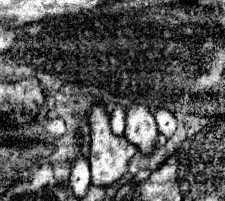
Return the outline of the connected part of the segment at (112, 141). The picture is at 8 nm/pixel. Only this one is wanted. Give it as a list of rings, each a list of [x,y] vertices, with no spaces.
[[[102,101],[94,103],[88,113],[90,125],[90,171],[92,185],[114,185],[128,173],[128,163],[136,147],[110,129],[110,115]]]

